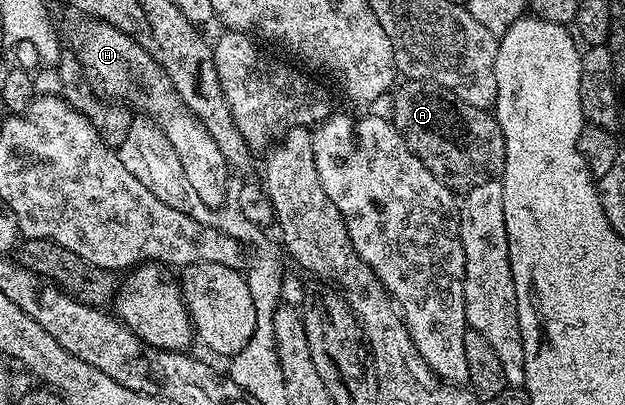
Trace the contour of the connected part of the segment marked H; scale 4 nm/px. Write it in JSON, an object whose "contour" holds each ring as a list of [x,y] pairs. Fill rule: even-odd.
{"contour":[[[88,18],[83,22],[85,24],[76,28],[71,48],[83,79],[113,92],[116,95],[113,97],[119,98],[125,105],[133,109],[141,108],[152,119],[149,121],[154,122],[155,127],[168,139],[170,146],[174,146],[174,154],[178,154],[184,171],[183,183],[188,183],[192,188],[201,188],[206,203],[223,205],[230,166],[222,158],[218,142],[214,142],[204,123],[184,105],[163,66],[137,40],[106,21]]]}

